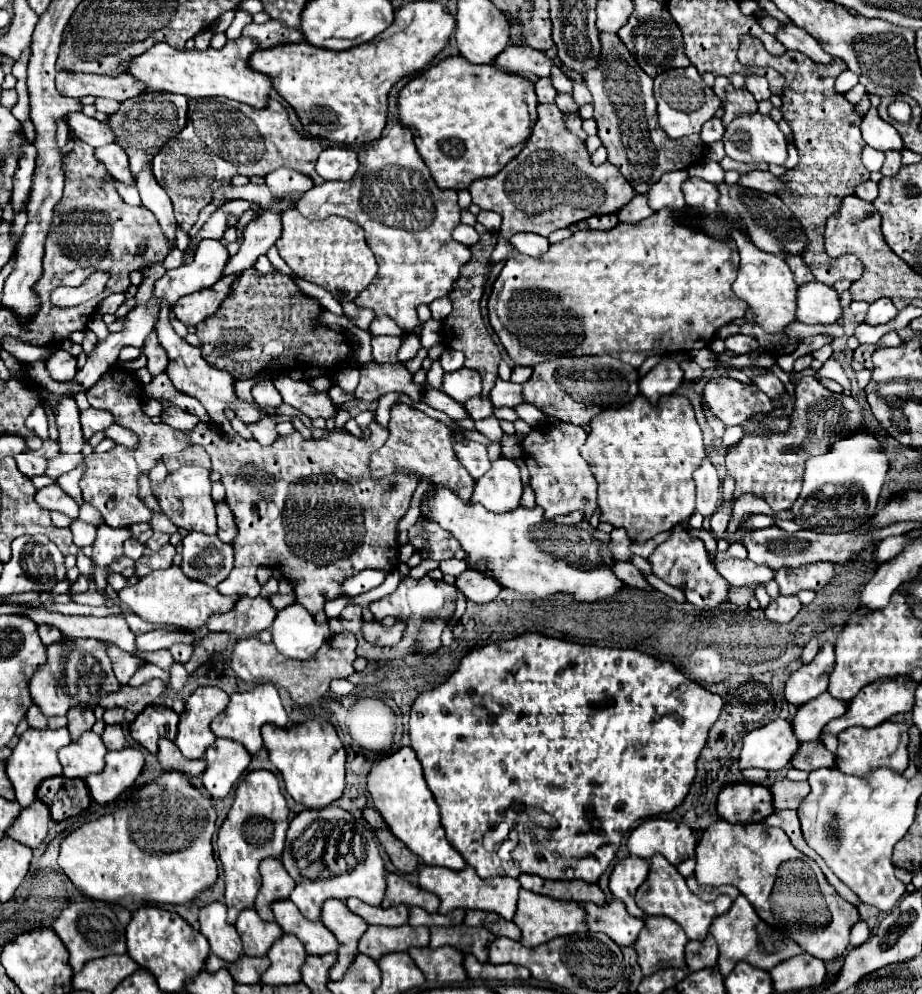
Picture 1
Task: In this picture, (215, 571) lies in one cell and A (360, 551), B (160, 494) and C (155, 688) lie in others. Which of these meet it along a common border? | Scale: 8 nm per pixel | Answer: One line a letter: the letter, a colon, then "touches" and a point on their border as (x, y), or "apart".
A: touches (233, 565)
B: touches (202, 532)
C: apart

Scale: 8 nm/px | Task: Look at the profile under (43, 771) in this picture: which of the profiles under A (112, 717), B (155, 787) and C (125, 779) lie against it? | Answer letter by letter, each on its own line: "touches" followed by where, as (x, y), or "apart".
A: apart
B: apart
C: apart

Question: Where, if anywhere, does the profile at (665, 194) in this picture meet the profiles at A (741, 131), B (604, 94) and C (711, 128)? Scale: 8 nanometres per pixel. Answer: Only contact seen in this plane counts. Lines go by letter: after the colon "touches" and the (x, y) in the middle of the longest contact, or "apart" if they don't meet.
A: apart
B: touches (663, 174)
C: apart

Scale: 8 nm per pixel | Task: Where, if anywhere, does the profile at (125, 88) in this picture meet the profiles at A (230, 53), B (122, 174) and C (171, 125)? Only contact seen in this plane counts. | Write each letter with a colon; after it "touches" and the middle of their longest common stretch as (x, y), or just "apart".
A: touches (138, 79)
B: apart
C: touches (134, 96)

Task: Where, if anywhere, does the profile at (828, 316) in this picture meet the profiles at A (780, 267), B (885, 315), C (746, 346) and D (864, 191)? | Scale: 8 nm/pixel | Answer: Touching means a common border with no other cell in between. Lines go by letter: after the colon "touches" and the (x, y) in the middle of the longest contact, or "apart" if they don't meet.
A: touches (796, 303)
B: apart
C: apart
D: apart

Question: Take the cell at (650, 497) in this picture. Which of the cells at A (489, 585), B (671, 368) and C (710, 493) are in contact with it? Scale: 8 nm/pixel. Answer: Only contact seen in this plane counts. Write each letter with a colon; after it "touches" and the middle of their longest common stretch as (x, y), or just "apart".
A: apart
B: touches (658, 399)
C: touches (694, 481)

